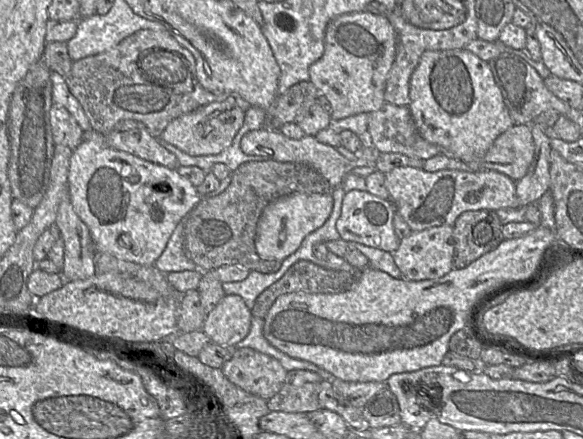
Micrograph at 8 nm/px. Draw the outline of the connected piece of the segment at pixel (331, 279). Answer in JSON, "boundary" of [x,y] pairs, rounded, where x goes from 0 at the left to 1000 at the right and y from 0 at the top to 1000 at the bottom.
{"boundary":[[[515,592],[501,604],[484,633],[446,667],[431,713],[434,722],[453,727],[470,686],[485,670],[501,665],[583,667],[602,656],[611,642],[609,624],[557,613],[532,595]]]}

